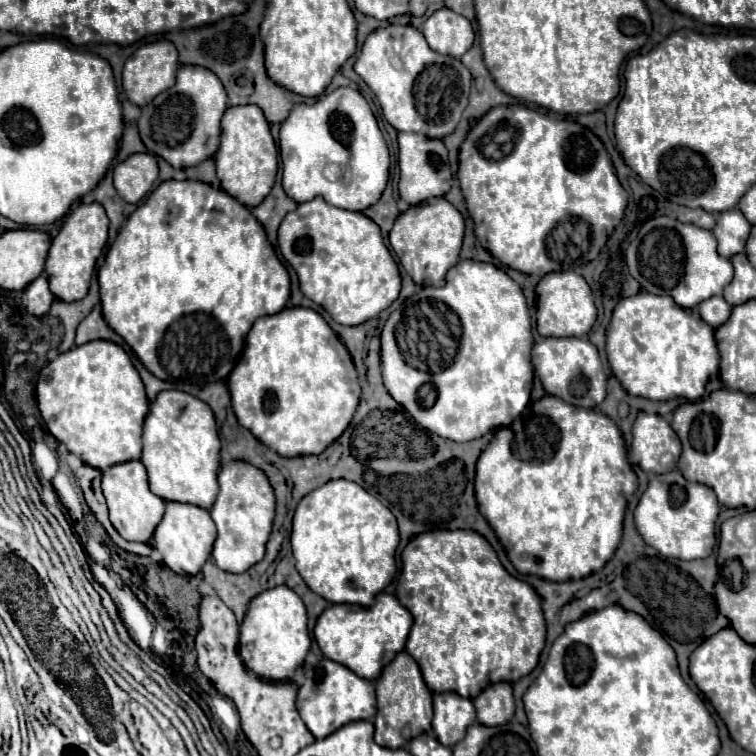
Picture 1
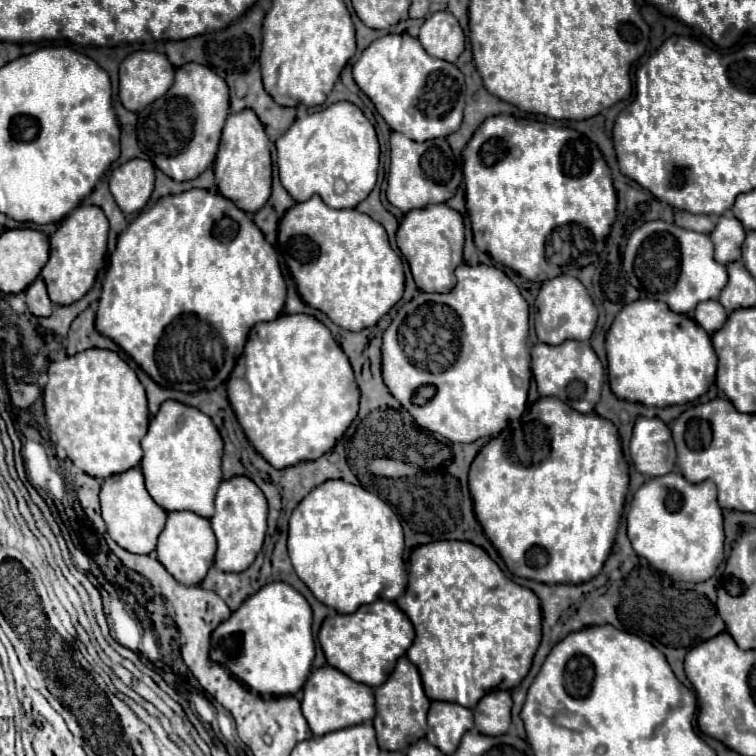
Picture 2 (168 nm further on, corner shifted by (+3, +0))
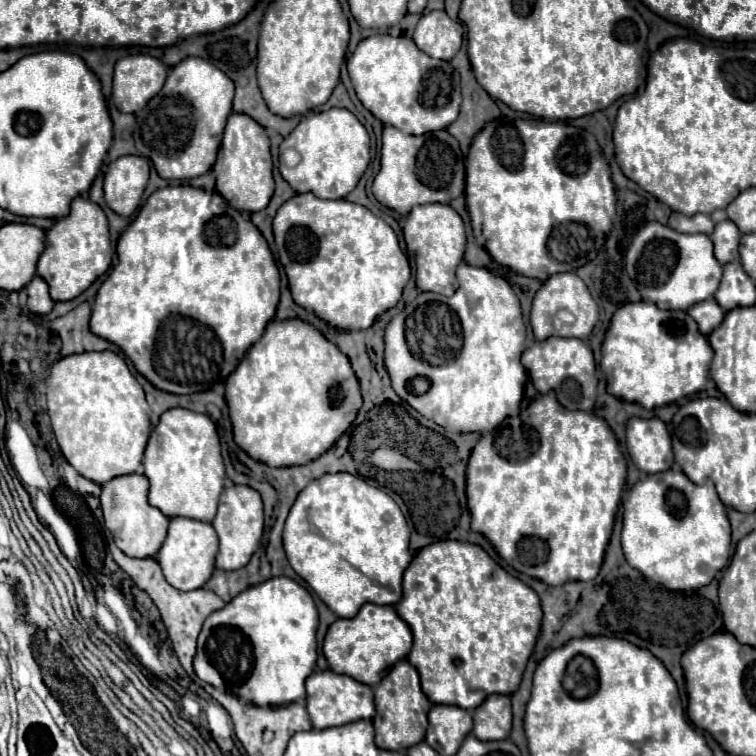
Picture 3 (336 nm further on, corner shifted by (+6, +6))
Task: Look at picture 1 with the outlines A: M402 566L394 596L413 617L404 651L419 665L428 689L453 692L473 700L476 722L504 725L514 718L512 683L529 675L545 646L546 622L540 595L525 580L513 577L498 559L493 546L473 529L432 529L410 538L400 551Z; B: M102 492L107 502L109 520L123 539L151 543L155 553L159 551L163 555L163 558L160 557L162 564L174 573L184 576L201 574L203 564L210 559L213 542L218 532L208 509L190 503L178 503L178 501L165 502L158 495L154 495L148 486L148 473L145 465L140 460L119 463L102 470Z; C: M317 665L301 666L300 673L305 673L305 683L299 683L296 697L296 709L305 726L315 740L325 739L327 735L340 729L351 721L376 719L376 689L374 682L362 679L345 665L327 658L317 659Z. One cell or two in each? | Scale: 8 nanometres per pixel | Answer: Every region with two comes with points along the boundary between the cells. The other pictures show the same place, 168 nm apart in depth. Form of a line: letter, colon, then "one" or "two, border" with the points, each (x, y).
A: two, border (511, 683), (506, 680), (499, 680), (488, 684), (474, 699)
B: two, border (166, 502), (162, 517), (154, 528), (151, 542)
C: one

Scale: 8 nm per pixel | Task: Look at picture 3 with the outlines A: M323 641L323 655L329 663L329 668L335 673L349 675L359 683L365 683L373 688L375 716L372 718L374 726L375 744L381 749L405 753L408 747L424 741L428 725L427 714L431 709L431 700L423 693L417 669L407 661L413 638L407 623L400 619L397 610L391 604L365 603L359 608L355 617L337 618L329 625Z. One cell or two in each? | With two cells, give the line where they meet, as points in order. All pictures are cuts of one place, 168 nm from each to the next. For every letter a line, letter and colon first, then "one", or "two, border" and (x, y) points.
A: two, border (406, 658), (401, 658), (373, 688)

